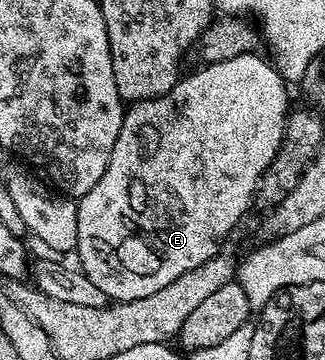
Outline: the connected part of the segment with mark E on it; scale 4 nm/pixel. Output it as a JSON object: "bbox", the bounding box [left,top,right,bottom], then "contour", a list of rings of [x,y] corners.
{"bbox":[77,52,289,302],"contour":[[[259,52],[250,54],[242,54],[241,56],[233,56],[229,60],[221,60],[220,62],[209,62],[200,65],[200,70],[195,70],[191,75],[180,77],[178,84],[160,98],[150,98],[144,102],[132,102],[126,107],[123,123],[121,124],[121,132],[117,132],[117,144],[113,144],[113,156],[109,160],[109,168],[105,168],[105,176],[101,176],[101,180],[97,180],[97,184],[93,184],[93,188],[89,188],[89,192],[85,192],[83,197],[77,202],[77,255],[79,254],[78,265],[83,273],[89,276],[89,280],[93,280],[93,284],[97,284],[97,288],[101,288],[101,292],[105,292],[105,296],[109,300],[115,302],[128,302],[129,300],[141,300],[145,296],[153,296],[153,292],[159,291],[160,288],[165,288],[165,284],[173,284],[173,280],[177,280],[177,276],[181,276],[185,272],[189,272],[193,268],[197,268],[199,264],[205,264],[205,260],[209,260],[215,254],[220,253],[223,241],[230,236],[235,230],[235,225],[243,218],[243,213],[248,209],[252,209],[255,201],[255,189],[259,187],[261,176],[269,168],[269,164],[277,156],[277,148],[281,148],[281,140],[283,134],[287,130],[287,115],[289,113],[289,105],[287,106],[287,89],[288,83],[285,81],[282,74],[274,65],[271,66],[265,59],[259,55]]]}

